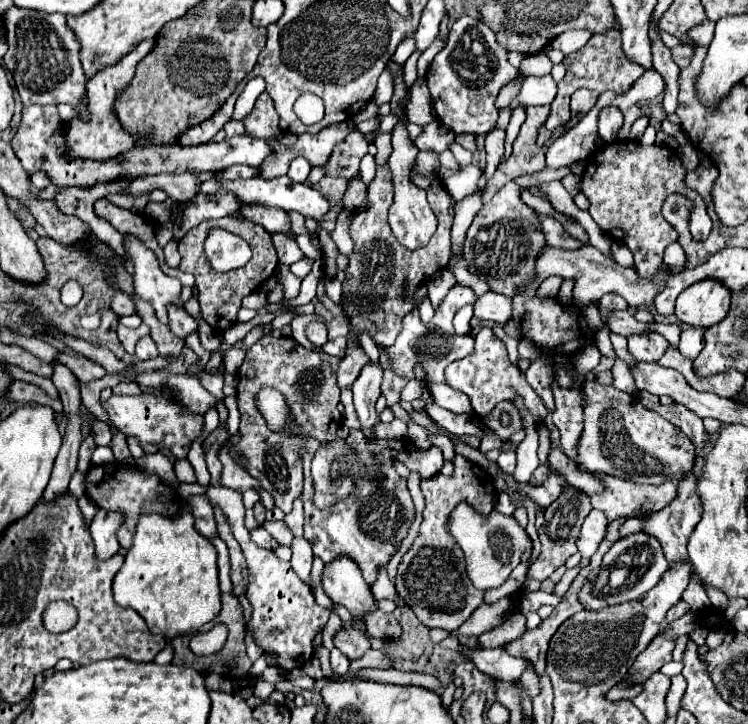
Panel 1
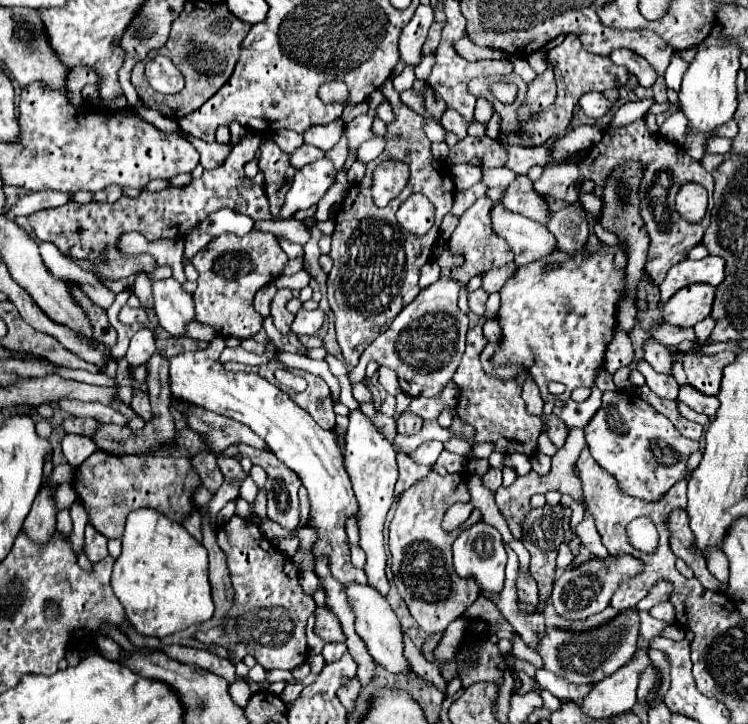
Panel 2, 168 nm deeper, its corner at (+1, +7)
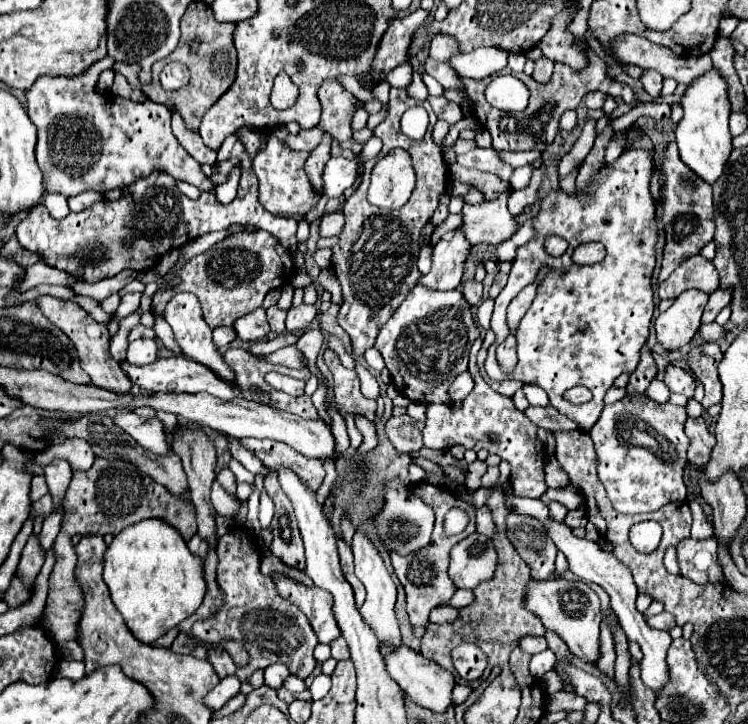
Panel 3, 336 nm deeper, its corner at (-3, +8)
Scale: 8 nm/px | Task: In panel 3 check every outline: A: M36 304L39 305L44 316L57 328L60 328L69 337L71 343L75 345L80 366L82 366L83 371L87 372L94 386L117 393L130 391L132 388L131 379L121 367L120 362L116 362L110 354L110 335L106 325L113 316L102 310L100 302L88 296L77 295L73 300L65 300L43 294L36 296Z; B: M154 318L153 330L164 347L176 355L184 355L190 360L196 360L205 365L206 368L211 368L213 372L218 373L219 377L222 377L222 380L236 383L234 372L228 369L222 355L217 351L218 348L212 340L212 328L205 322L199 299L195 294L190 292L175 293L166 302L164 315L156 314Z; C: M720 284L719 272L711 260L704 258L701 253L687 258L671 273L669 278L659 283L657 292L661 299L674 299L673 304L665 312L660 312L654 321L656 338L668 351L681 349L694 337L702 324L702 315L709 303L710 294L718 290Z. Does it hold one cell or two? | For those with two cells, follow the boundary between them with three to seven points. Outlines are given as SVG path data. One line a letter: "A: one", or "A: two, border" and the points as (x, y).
A: two, border (72, 301), (78, 303), (96, 321), (106, 324)
B: two, border (164, 315), (164, 319), (168, 323), (171, 334), (180, 347), (182, 354)
C: two, border (709, 294), (700, 289), (690, 287), (673, 298)

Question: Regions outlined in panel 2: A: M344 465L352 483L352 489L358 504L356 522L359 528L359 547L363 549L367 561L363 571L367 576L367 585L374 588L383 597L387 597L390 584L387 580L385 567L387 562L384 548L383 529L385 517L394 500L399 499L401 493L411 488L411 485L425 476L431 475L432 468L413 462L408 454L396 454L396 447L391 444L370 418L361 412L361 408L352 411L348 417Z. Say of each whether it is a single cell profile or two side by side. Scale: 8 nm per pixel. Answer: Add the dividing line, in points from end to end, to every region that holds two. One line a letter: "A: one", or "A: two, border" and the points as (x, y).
A: two, border (396, 454), (397, 478), (393, 487), (396, 499)

